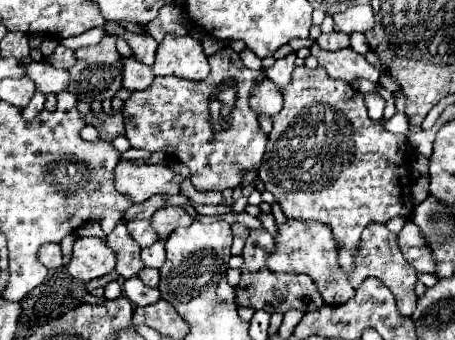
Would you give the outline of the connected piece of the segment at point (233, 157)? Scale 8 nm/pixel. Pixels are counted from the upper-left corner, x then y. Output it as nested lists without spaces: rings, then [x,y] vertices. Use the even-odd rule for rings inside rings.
[[[222,48],[210,56],[210,74],[204,82],[184,80],[176,76],[158,76],[154,82],[124,102],[126,138],[132,148],[144,148],[148,152],[164,152],[190,170],[190,182],[196,190],[224,190],[242,182],[248,172],[256,172],[262,164],[266,150],[266,134],[258,126],[256,114],[248,106],[252,88],[262,80],[262,70],[250,70],[242,64],[240,56],[232,48]]]

